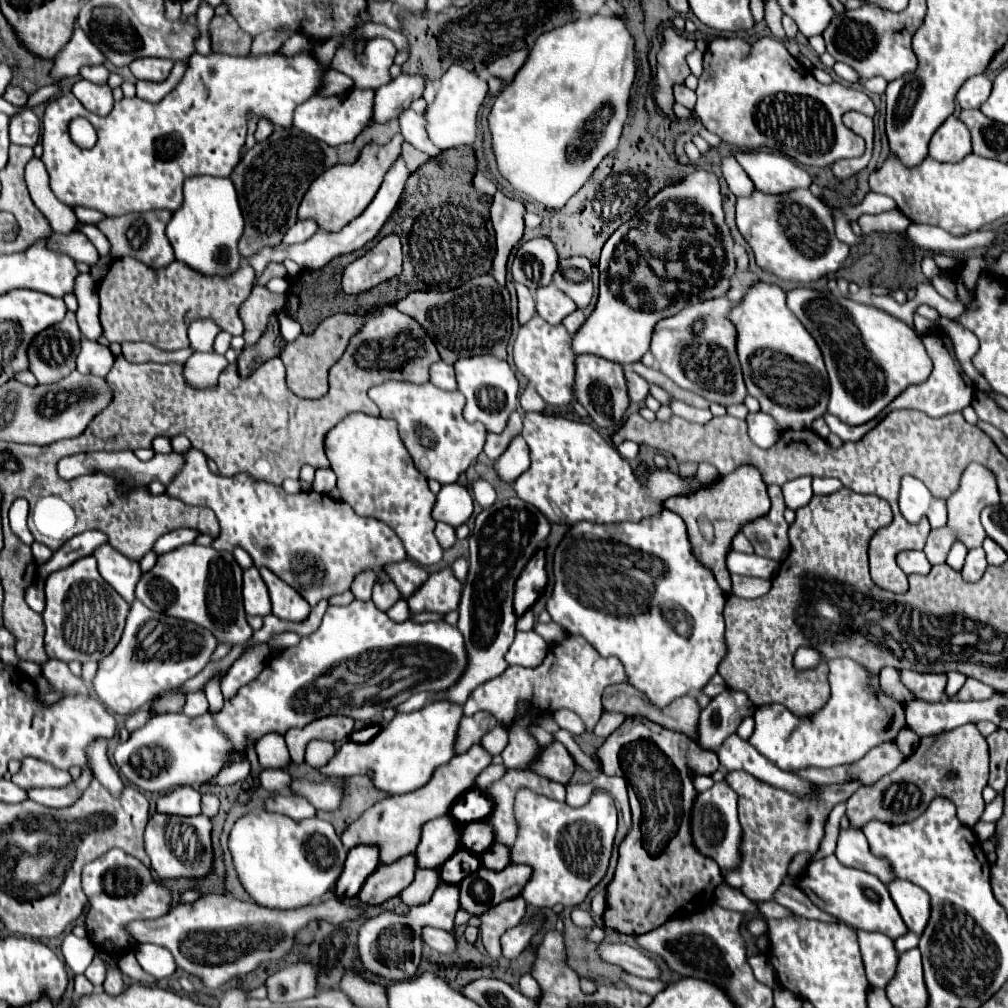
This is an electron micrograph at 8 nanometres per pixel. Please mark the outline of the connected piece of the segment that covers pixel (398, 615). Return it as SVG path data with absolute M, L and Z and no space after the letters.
M398 600L398 604L394 604L388 612L388 618L394 622L404 622L410 618L410 610L406 608L406 600Z

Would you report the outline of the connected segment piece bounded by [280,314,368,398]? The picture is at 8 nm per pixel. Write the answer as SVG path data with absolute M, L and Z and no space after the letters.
M334 314L322 320L322 324L318 324L314 334L306 338L298 338L292 344L286 344L280 354L280 360L286 366L286 386L300 398L322 398L328 392L326 370L342 356L342 352L348 348L350 340L360 332L366 320L368 320L366 316L358 316L358 314Z

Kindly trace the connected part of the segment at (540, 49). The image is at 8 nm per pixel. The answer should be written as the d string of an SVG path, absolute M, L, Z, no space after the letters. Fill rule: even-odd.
M594 14L588 20L576 20L564 24L562 28L550 30L536 38L530 54L514 80L496 96L494 106L488 114L488 128L492 140L492 152L498 164L498 172L512 184L514 190L526 194L534 202L560 210L564 204L582 188L582 184L592 176L596 166L602 162L618 146L618 138L628 116L628 100L630 86L634 82L636 64L634 64L634 40L622 20L614 16ZM604 106L612 106L612 118L608 120L602 136L598 138L598 146L590 150L590 158L580 162L572 160L568 148L578 150L578 138L582 138L582 130L588 120Z

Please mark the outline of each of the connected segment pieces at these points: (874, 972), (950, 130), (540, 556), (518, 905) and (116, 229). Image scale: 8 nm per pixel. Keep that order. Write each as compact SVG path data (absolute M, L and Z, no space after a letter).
M860 928L854 930L858 934L858 944L860 944L860 952L866 966L866 978L870 986L884 988L894 976L898 964L894 942L880 932L866 932Z
M948 116L934 132L928 150L928 154L938 162L958 162L968 156L972 144L966 124L956 116Z
M536 552L530 558L530 564L524 566L518 580L514 582L514 614L522 616L543 593L546 586L546 568L544 568L544 552Z
M518 896L514 900L508 900L508 902L502 902L500 906L496 908L490 908L488 912L484 912L480 916L482 920L482 942L484 942L484 948L486 952L498 960L502 956L502 948L500 948L500 936L508 930L508 928L514 928L518 926L520 918L524 916L524 910L526 910L526 902Z
M148 210L148 212L130 212L118 218L104 218L98 228L106 234L106 238L112 244L112 254L110 258L100 258L98 266L92 268L92 274L96 280L100 280L106 274L106 260L122 258L122 256L132 256L146 264L148 268L166 268L170 262L174 262L174 252L170 248L170 242L166 240L164 228L170 222L172 212L168 210Z

